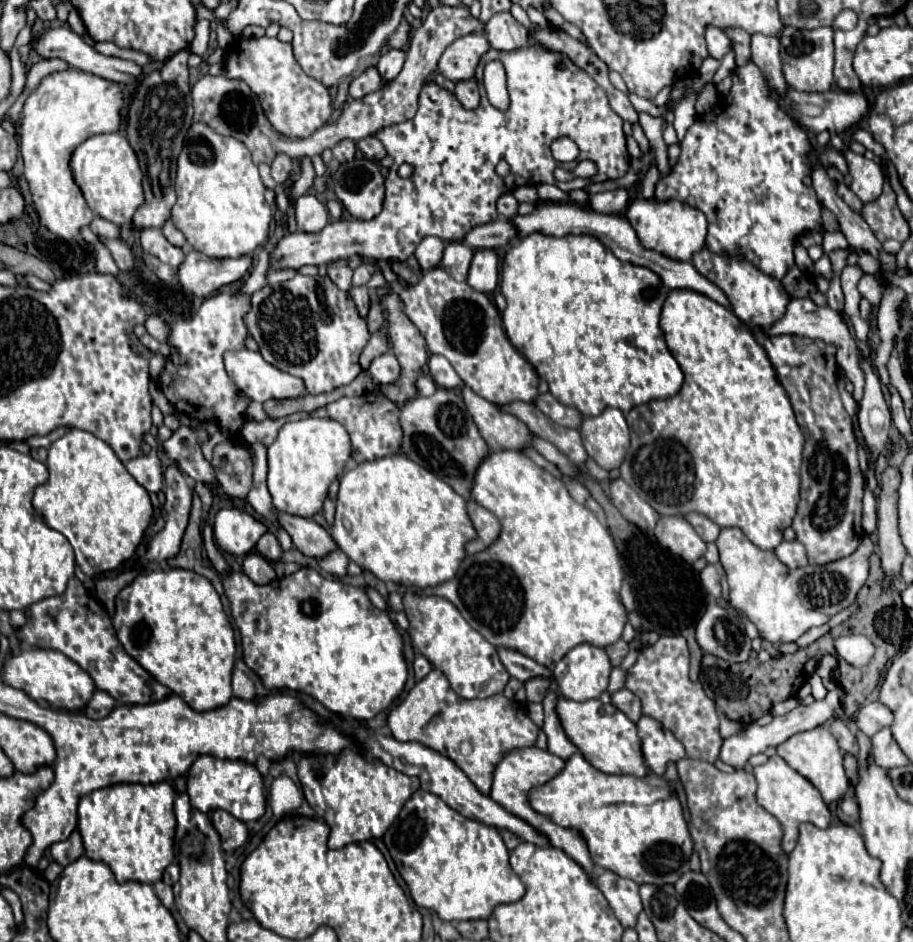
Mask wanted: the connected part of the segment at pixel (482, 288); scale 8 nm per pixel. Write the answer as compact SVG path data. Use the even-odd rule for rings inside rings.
M478 249L474 252L468 284L478 292L494 292L498 286L498 256L494 249Z

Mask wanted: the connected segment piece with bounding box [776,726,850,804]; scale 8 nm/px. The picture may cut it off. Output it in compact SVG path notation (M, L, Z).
M824 726L794 734L786 742L782 742L776 750L778 750L778 756L782 756L794 770L798 770L804 778L808 778L820 790L826 804L840 800L844 796L844 792L848 790L850 784L848 784L848 778L846 778L844 766L842 766L844 752L838 748L838 742Z

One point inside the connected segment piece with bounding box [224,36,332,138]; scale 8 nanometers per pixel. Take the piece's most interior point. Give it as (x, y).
(295, 104)

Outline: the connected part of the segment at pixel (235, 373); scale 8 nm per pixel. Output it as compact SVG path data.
M236 350L236 352L226 352L224 354L224 362L226 362L226 372L230 374L230 378L236 382L236 386L254 402L266 402L266 400L284 400L284 398L300 398L306 396L306 386L302 384L302 380L298 380L298 376L290 376L288 372L282 372L278 368L274 368L272 364L268 364L262 354L252 352L252 350Z

